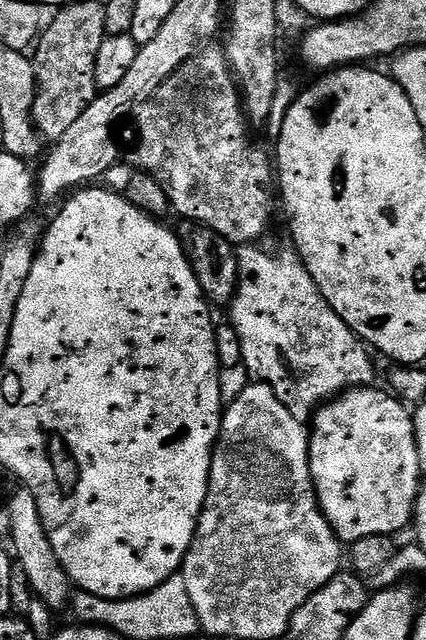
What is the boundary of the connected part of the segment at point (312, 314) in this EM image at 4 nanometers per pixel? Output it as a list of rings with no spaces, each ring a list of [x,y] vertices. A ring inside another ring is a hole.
[[[257,244],[236,247],[237,286],[227,310],[233,317],[233,330],[241,341],[241,354],[246,364],[253,366],[257,373],[254,375],[258,379],[268,380],[283,400],[289,400],[294,390],[298,400],[306,402],[310,408],[350,388],[370,385],[374,381],[373,362],[369,359],[370,351],[366,343],[327,304],[315,280],[298,258],[296,249],[288,248],[278,254],[268,254],[261,248]]]

